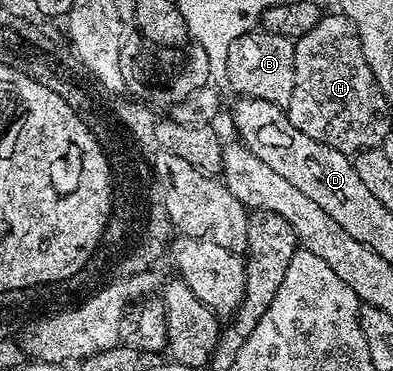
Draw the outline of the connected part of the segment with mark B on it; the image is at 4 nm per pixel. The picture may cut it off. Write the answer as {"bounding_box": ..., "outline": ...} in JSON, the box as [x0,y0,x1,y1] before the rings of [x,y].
{"bounding_box":[228,25,298,100],"outline":[[[283,25],[278,27],[253,26],[252,30],[242,33],[230,45],[230,65],[228,66],[231,78],[236,78],[237,84],[243,85],[254,91],[261,91],[272,95],[276,99],[291,100],[294,93],[294,81],[298,77],[298,45],[296,44],[297,32]]]}

